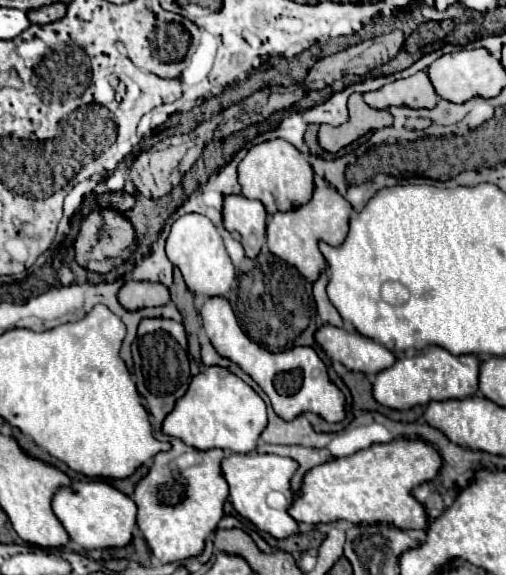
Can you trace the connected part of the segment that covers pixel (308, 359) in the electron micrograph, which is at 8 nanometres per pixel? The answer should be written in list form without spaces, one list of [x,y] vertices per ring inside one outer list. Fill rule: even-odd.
[[[207,297],[203,307],[199,309],[203,327],[207,337],[211,339],[213,347],[227,359],[235,361],[245,373],[249,373],[259,387],[269,395],[273,409],[279,417],[287,421],[297,417],[297,413],[317,413],[329,423],[341,421],[345,417],[345,397],[343,393],[329,381],[325,363],[317,357],[311,347],[297,347],[289,349],[289,353],[269,353],[261,349],[261,345],[253,343],[237,323],[231,303],[225,297]]]

